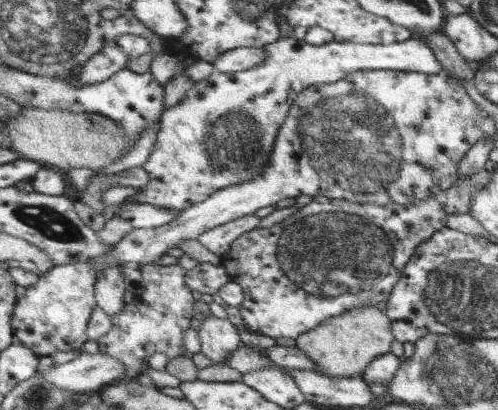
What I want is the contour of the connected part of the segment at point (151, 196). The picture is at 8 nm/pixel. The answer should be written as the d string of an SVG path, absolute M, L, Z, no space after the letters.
M293 35L289 38L282 38L276 43L270 43L264 48L267 49L265 51L267 60L260 67L236 73L216 71L210 75L210 78L196 83L192 92L188 92L190 96L180 105L167 108L161 119L163 126L156 149L150 161L145 165L157 184L129 197L127 201L153 203L182 212L206 201L217 191L258 179L260 174L268 171L272 166L271 155L274 154L280 130L287 121L290 109L294 107L296 97L308 87L324 83L339 83L347 79L351 73L360 70L389 69L432 75L446 71L446 69L442 70L443 63L440 63L439 56L436 55L435 48L430 43L412 38L386 46L338 41L317 46Z

